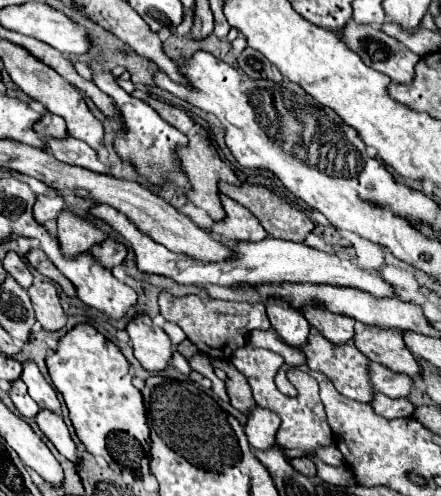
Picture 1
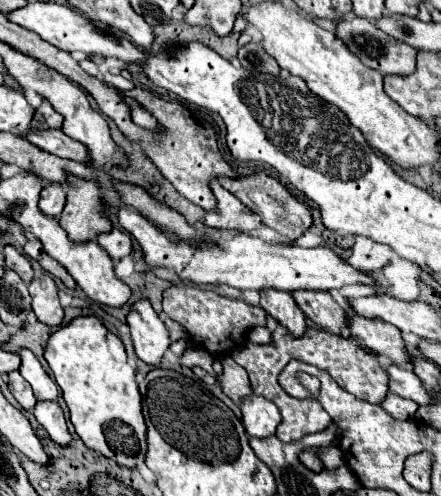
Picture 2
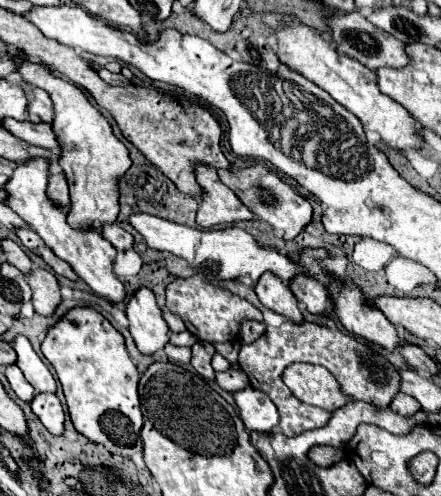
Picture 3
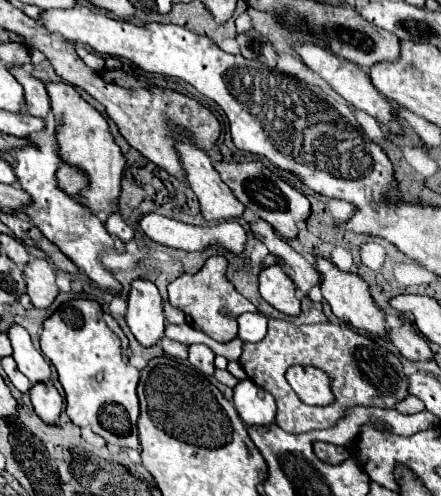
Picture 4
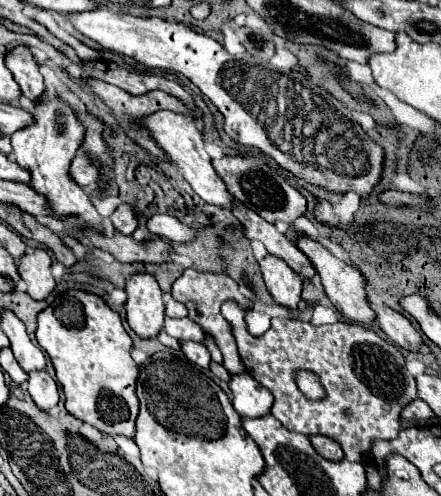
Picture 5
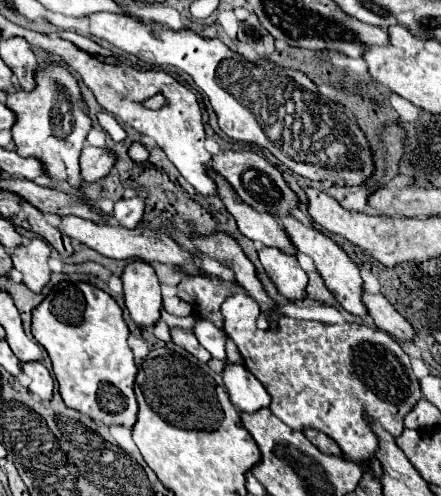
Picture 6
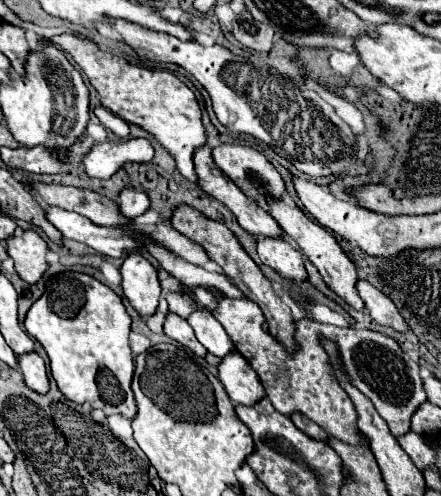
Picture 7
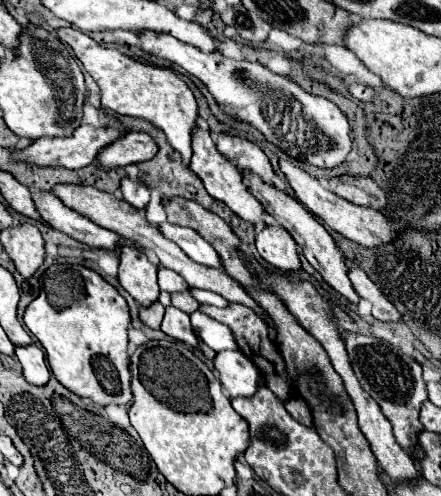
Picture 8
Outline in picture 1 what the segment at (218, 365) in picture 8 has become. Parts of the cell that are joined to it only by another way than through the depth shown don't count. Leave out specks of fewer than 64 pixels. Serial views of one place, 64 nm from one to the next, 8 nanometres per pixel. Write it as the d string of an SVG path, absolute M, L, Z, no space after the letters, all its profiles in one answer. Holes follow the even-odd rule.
M254 408L248 416L248 424L244 426L246 438L254 450L270 450L276 446L276 432L280 426L280 418L270 414L268 410Z

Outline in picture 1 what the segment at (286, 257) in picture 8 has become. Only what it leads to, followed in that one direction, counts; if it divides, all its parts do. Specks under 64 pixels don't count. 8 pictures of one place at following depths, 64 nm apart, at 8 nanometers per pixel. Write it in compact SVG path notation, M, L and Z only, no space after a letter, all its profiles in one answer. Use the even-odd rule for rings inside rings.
M268 300L266 306L272 330L278 334L278 338L292 348L302 348L308 342L308 320L298 310L278 300Z

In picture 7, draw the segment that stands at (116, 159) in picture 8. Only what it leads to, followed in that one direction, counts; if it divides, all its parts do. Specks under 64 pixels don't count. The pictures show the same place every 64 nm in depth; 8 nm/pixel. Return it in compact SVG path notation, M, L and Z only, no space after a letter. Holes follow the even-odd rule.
M146 138L114 140L94 146L84 156L84 172L90 178L110 178L124 162L150 162L154 150Z

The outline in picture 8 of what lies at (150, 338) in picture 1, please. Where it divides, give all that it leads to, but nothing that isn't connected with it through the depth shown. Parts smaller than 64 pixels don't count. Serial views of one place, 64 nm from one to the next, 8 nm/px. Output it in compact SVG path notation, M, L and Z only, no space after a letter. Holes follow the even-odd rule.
M134 246L122 248L118 280L122 288L138 302L138 306L150 308L154 302L158 302L160 288L156 280L156 266L142 250Z

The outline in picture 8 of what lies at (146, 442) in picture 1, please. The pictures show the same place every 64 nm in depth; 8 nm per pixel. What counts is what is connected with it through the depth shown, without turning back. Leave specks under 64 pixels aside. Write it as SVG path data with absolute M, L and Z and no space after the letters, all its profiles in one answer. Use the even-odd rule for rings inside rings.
M52 266L42 276L42 292L32 300L24 312L24 324L40 340L46 350L52 374L70 392L80 398L90 398L96 406L130 406L130 354L128 354L128 326L130 312L126 300L118 294L114 286L102 280L96 272L82 266Z

